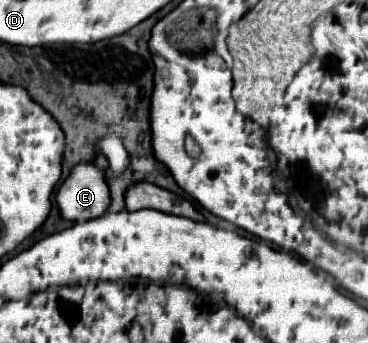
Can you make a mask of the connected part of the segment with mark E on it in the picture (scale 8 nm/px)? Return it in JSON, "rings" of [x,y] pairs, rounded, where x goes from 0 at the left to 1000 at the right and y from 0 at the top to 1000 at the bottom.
{"rings":[[[264,455],[247,478],[220,478],[198,490],[188,519],[149,566],[149,589],[171,641],[231,647],[291,618],[302,583],[296,548],[280,519],[285,490],[291,466],[280,455]]]}

